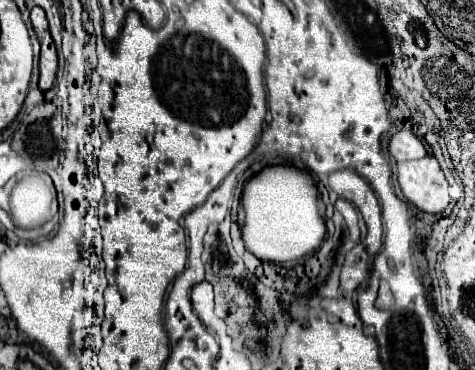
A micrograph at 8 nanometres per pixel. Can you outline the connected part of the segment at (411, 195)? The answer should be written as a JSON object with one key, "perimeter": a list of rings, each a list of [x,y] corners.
{"perimeter":[[[435,156],[401,162],[397,180],[405,198],[423,212],[439,214],[451,202],[447,178]]]}

